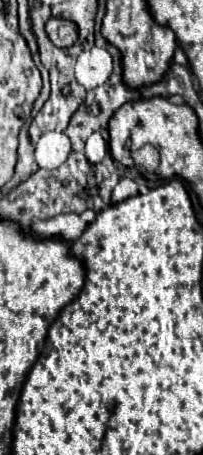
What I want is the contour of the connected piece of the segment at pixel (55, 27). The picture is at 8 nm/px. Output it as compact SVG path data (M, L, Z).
M49 18L49 24L45 24L45 30L51 42L59 48L67 48L77 40L77 26L63 18Z

